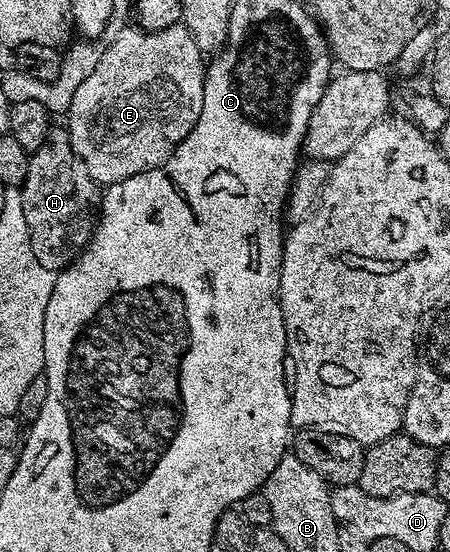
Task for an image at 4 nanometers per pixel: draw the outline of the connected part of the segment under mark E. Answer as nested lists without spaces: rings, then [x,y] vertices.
[[[182,22],[160,31],[145,31],[138,26],[131,25],[124,31],[117,32],[115,40],[108,47],[104,46],[100,50],[97,69],[93,69],[93,73],[89,73],[89,77],[79,79],[76,84],[75,92],[71,95],[71,104],[67,107],[67,124],[65,124],[67,136],[73,145],[73,153],[77,153],[77,157],[85,165],[85,169],[89,169],[89,177],[93,177],[96,185],[120,183],[129,177],[137,177],[137,173],[145,173],[154,167],[162,167],[164,161],[175,152],[179,142],[185,137],[189,137],[193,125],[197,125],[205,97],[205,55],[199,50],[197,41],[193,41],[189,29],[184,27]]]

